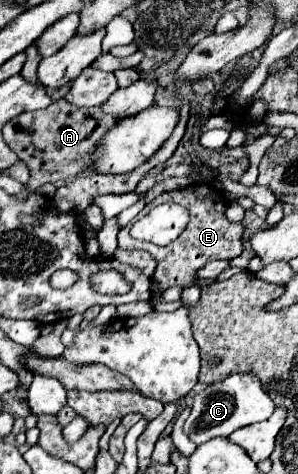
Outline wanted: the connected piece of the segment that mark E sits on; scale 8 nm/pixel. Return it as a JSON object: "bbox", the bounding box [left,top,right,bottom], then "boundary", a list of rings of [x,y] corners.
{"bbox":[118,183,244,291],"boundary":[[[194,183],[188,185],[184,189],[174,189],[170,193],[162,193],[160,195],[162,203],[178,203],[182,207],[190,209],[190,223],[184,229],[184,233],[180,235],[180,239],[176,239],[174,243],[166,245],[166,247],[158,247],[146,241],[136,241],[130,237],[130,225],[122,227],[118,233],[118,247],[122,249],[144,249],[150,251],[150,255],[158,261],[156,273],[154,273],[154,281],[160,283],[162,291],[166,291],[168,287],[180,285],[180,287],[190,287],[192,281],[196,279],[196,271],[200,267],[204,267],[206,263],[214,261],[214,259],[234,259],[242,253],[242,233],[244,233],[244,223],[232,223],[226,219],[224,211],[228,205],[228,199],[224,197],[224,193],[208,183]]]}

